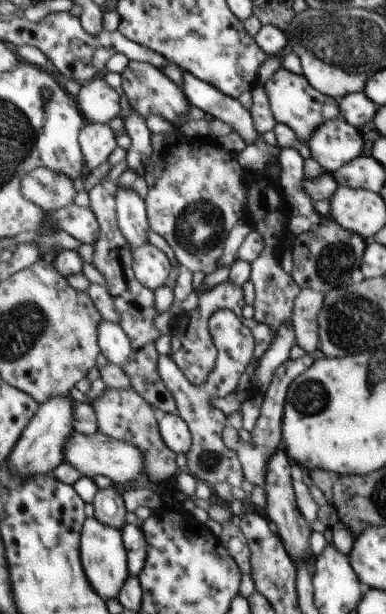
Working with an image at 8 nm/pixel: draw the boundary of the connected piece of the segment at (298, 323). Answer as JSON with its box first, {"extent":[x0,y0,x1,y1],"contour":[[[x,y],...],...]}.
{"extent":[292,288,324,354],"contour":[[[302,288],[295,298],[292,308],[292,327],[295,333],[296,345],[306,354],[318,348],[317,313],[324,296],[317,291]]]}

